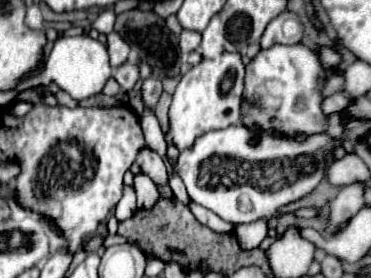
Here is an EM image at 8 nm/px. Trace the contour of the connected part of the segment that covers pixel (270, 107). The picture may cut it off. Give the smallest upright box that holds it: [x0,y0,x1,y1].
[241,45,327,145]

